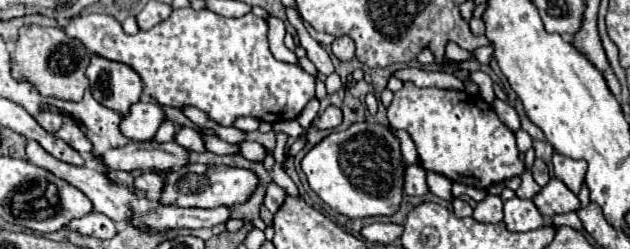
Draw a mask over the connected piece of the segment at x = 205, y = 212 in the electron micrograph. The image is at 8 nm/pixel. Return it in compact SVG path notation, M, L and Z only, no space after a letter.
M35 141L27 143L27 157L37 167L43 167L43 169L51 171L59 179L63 179L69 185L73 185L79 191L83 191L93 201L95 211L107 215L113 221L129 221L137 229L147 229L151 233L167 233L169 229L183 229L183 227L185 229L215 227L215 225L225 223L229 219L229 209L227 207L217 207L217 209L181 209L181 207L173 207L173 205L163 205L159 201L151 201L147 197L137 197L133 191L129 191L127 187L111 181L107 175L103 175L99 171L93 171L89 167L73 167L69 163L57 161L49 153L45 153L45 149L41 149L41 145L37 145Z

